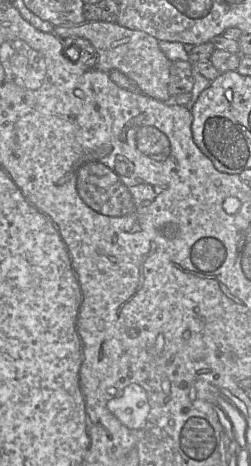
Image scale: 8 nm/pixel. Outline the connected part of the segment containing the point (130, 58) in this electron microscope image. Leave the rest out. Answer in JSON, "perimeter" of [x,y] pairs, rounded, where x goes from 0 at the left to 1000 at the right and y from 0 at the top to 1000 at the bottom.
{"perimeter":[[[339,45],[299,56],[219,56],[207,69],[239,84],[319,79],[347,84],[386,112],[382,146],[434,157],[466,150],[534,174],[558,195],[622,215],[673,219],[669,197],[681,131],[653,118],[629,86],[562,64],[526,64],[478,56],[462,47]]]}

